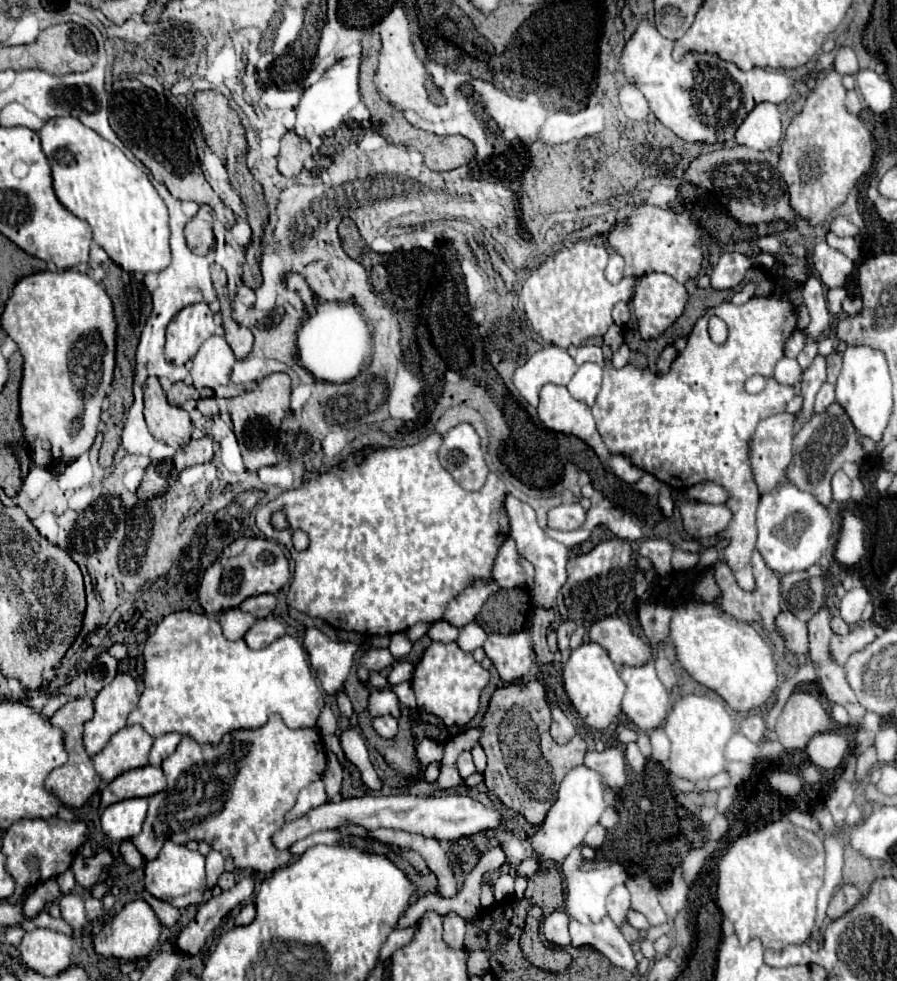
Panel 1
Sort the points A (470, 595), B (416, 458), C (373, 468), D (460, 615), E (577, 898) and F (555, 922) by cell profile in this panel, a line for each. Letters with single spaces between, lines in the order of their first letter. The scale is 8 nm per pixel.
A D
B C
E
F

